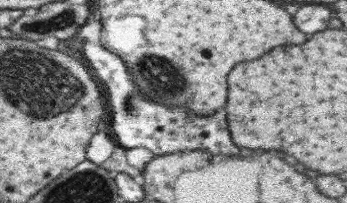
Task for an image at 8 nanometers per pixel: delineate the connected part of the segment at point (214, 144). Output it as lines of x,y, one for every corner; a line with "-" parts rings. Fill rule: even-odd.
87,42
83,46
83,56
91,68
95,78
101,82
101,86
107,92
109,108
111,108
111,132
110,136
115,144
120,145
123,149
129,148
146,148
154,155
173,154
174,152
185,152
186,150
201,150
209,154
227,154
227,156
237,156
239,148
233,146
227,124
225,124
225,110
213,112
209,118
201,118
199,115
193,115
187,108
165,107
153,103
149,96
140,94
129,80
123,62
105,50
98,42

